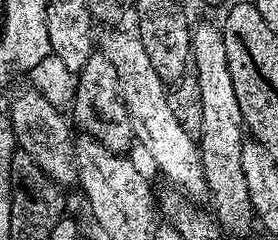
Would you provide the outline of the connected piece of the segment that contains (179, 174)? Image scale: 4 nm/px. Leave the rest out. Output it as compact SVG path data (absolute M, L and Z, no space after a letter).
M110 29L103 35L98 45L106 57L109 57L118 73L120 96L123 97L127 112L130 113L133 138L142 145L155 165L168 177L169 181L182 189L194 201L205 200L208 185L202 169L200 148L197 140L182 128L178 117L174 116L168 99L167 84L154 70L150 57L146 54L137 34L124 33L122 29Z

